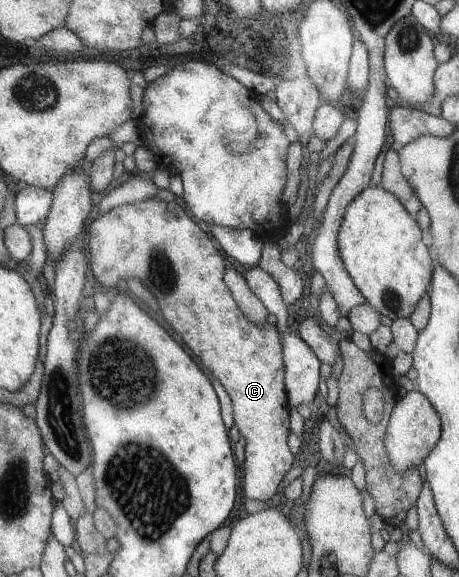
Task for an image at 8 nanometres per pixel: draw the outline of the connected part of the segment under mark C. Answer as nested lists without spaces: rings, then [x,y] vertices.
[[[149,197],[135,204],[115,206],[95,218],[88,234],[89,264],[97,282],[106,289],[113,289],[117,288],[120,279],[125,282],[131,276],[139,278],[155,296],[165,322],[169,322],[179,340],[195,354],[207,372],[217,378],[219,386],[223,386],[231,400],[235,428],[245,438],[241,490],[246,499],[265,502],[271,498],[294,462],[287,446],[290,407],[284,388],[283,354],[276,326],[253,324],[243,316],[223,282],[223,256],[219,255],[218,247],[206,229],[199,228],[198,222],[187,216],[180,201],[164,202]]]

